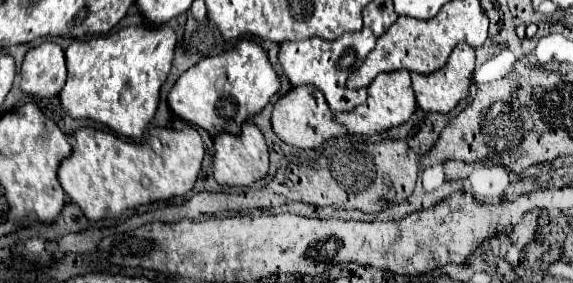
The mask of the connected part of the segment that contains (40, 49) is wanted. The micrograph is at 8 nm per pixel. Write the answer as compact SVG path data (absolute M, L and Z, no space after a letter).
M44 42L30 48L24 56L20 74L22 92L38 98L58 96L66 82L66 58L62 46L54 42Z

